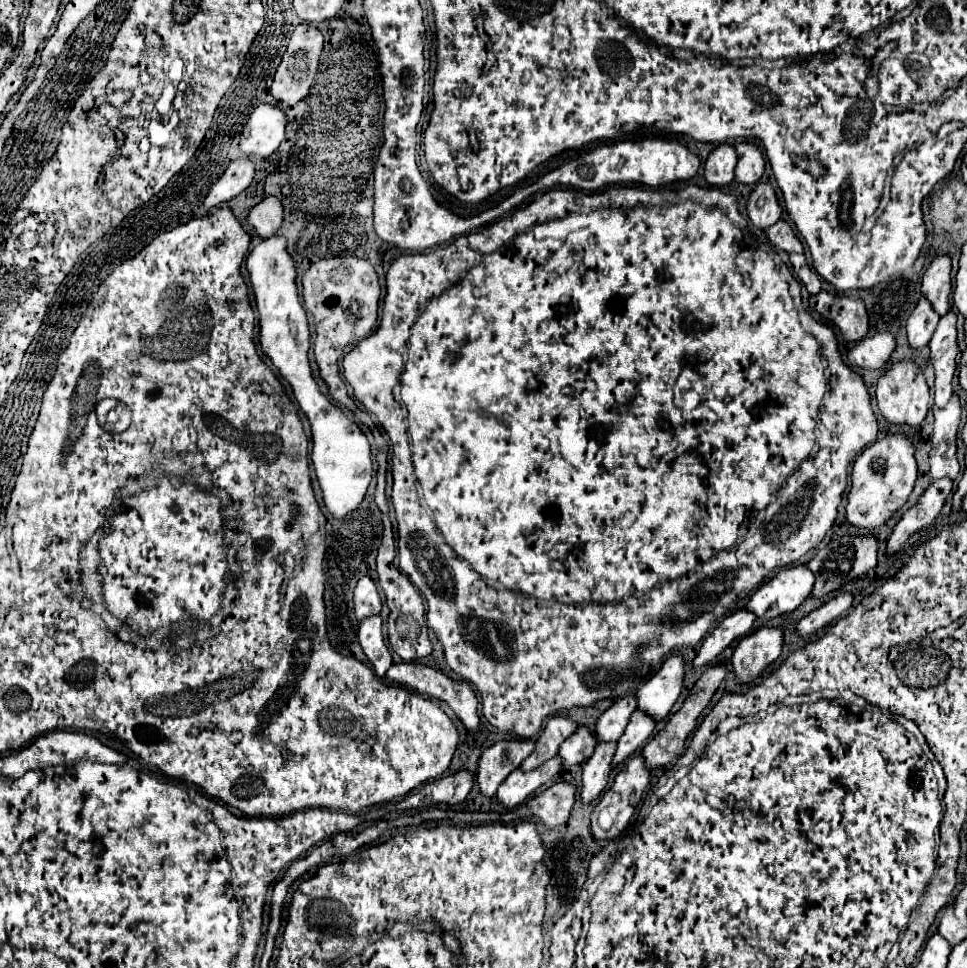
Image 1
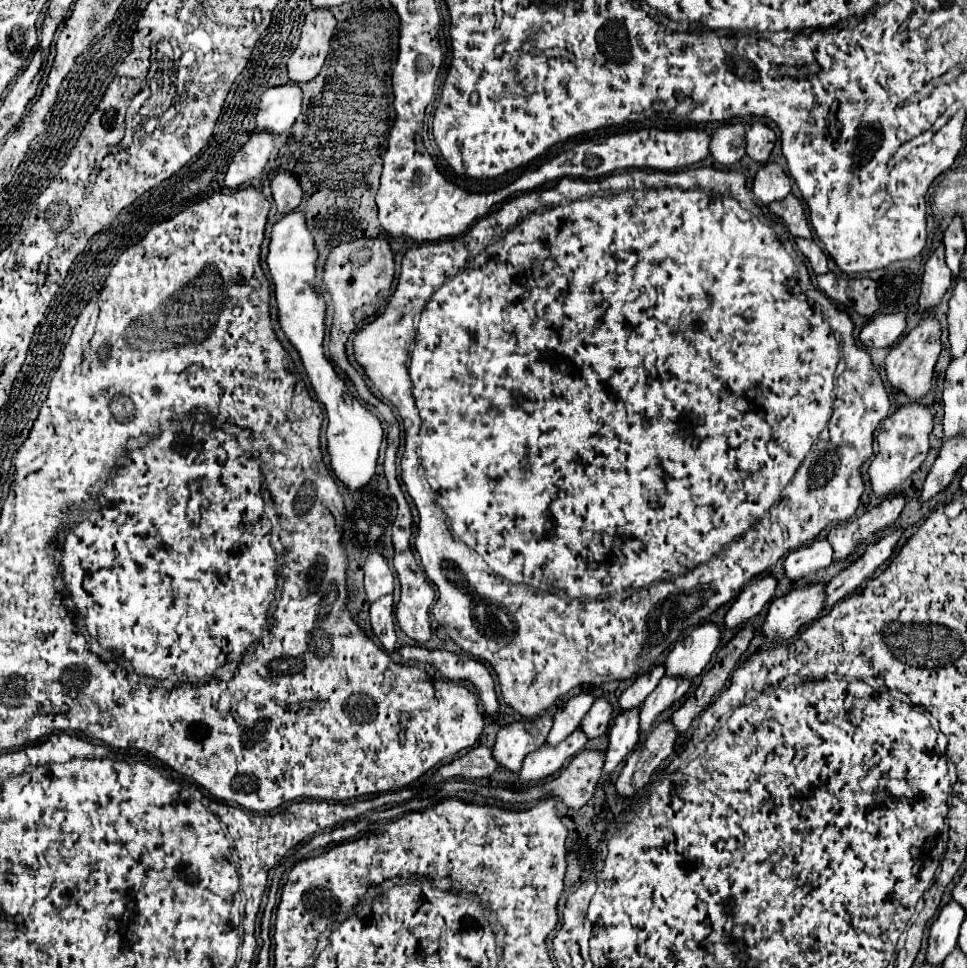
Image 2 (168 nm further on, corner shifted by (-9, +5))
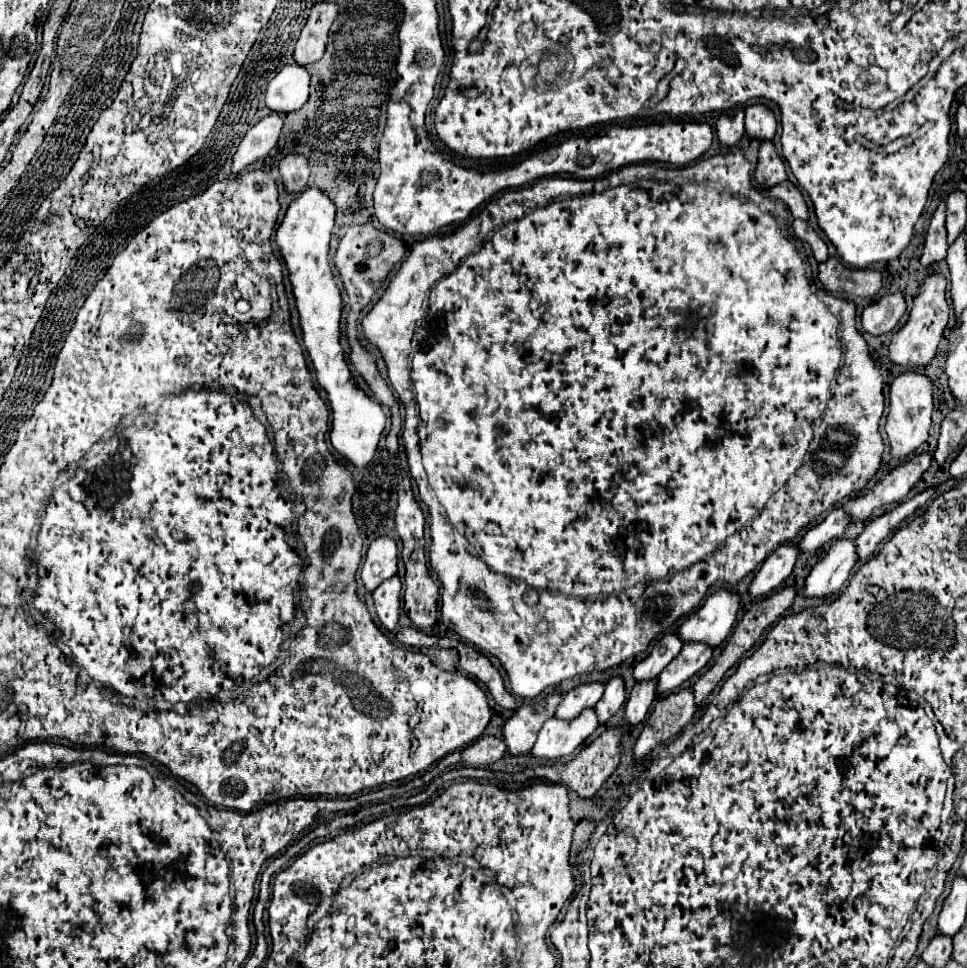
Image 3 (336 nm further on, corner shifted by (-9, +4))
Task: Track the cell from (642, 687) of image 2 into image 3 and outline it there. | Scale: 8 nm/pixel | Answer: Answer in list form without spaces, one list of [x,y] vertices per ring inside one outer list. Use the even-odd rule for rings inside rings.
[[[676,632],[664,634],[654,644],[650,656],[634,666],[634,678],[638,682],[640,680],[648,680],[648,678],[656,678],[676,658],[680,648],[682,648],[682,642],[680,642],[680,636]]]

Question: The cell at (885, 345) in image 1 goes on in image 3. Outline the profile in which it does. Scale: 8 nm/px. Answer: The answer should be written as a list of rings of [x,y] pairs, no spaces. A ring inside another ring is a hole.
[[[902,292],[894,294],[884,294],[876,302],[868,304],[862,312],[862,328],[874,336],[890,332],[900,316],[906,312],[906,302]]]

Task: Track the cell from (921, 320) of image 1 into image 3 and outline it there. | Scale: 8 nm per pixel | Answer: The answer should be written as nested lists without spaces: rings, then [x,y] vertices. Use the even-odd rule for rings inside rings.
[[[946,198],[940,200],[938,208],[934,210],[934,214],[930,218],[930,228],[926,232],[926,240],[924,240],[924,248],[922,248],[922,256],[920,256],[922,266],[934,266],[936,262],[946,258],[948,242],[946,242],[944,218],[946,218]]]

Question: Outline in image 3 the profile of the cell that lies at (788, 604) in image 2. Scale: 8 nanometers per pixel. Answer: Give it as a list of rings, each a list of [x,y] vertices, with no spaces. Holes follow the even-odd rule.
[[[838,538],[832,542],[828,554],[812,568],[810,576],[806,578],[804,594],[808,598],[824,598],[840,592],[856,562],[856,540]]]

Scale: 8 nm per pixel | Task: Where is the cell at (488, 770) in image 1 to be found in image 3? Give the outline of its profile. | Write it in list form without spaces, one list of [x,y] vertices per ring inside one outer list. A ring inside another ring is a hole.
[[[550,694],[546,696],[542,702],[538,704],[526,704],[520,706],[508,720],[504,726],[504,742],[508,746],[510,754],[524,754],[530,752],[534,742],[536,742],[536,734],[540,732],[540,726],[554,716],[556,706],[560,704],[562,696],[560,694]]]

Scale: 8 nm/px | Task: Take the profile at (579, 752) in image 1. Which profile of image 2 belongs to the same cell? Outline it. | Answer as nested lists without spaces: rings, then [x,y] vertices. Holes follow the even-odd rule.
[[[596,699],[594,705],[590,707],[590,711],[584,715],[580,729],[584,731],[584,735],[588,739],[600,737],[606,733],[608,725],[610,725],[610,717],[612,717],[612,705],[606,699]]]

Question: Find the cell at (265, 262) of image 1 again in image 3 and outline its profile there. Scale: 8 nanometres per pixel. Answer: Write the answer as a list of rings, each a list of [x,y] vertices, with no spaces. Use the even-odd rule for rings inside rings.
[[[310,186],[302,190],[288,206],[288,212],[276,232],[276,242],[286,262],[286,268],[290,272],[290,282],[296,296],[296,308],[300,314],[304,346],[314,364],[318,384],[326,390],[332,406],[334,420],[332,420],[330,442],[336,448],[336,452],[340,452],[356,468],[364,468],[372,460],[378,448],[386,416],[382,412],[382,406],[370,400],[368,394],[362,390],[362,386],[354,380],[346,360],[346,352],[340,344],[342,294],[338,284],[334,282],[334,274],[328,262],[334,214],[336,214],[336,206],[330,200],[330,196],[326,196],[322,188]]]

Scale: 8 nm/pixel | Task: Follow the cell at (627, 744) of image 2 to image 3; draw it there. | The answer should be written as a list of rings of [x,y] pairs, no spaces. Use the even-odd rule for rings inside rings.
[[[636,682],[626,702],[626,722],[636,726],[642,720],[646,720],[654,702],[656,702],[656,682]]]

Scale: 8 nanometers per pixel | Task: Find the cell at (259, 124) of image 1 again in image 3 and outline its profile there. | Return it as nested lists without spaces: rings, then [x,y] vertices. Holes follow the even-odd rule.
[[[286,64],[266,90],[266,106],[272,112],[288,114],[298,110],[308,100],[310,90],[310,72],[300,64]]]

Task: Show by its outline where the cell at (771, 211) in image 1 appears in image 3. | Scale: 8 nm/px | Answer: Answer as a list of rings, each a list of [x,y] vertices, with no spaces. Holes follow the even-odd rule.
[[[772,140],[760,142],[758,166],[756,166],[754,178],[756,178],[756,184],[758,184],[762,190],[766,190],[766,188],[770,188],[770,186],[776,186],[778,182],[784,182],[784,180],[786,180],[784,162],[782,162],[782,158],[778,156],[778,152],[776,152]]]

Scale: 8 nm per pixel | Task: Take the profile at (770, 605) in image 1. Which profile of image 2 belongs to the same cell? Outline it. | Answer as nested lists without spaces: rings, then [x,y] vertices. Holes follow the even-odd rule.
[[[816,539],[798,551],[792,551],[784,561],[784,571],[788,581],[796,583],[802,577],[818,573],[832,563],[832,547],[828,539]]]

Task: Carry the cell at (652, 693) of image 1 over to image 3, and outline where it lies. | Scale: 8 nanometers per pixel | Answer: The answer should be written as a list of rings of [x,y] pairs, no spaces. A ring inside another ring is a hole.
[[[718,588],[704,600],[704,604],[696,612],[688,614],[682,620],[678,628],[680,638],[684,642],[708,642],[712,648],[720,646],[736,622],[738,606],[740,594],[736,590]]]

